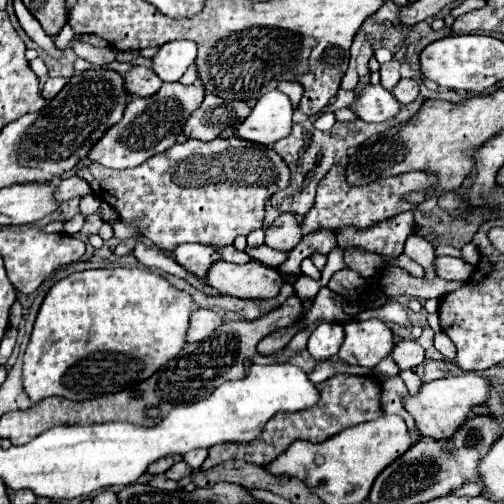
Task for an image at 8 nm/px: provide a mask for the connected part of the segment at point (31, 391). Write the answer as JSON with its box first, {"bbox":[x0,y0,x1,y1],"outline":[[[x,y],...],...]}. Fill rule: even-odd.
{"bbox":[22,267,196,402],"outline":[[[128,267],[90,269],[84,270],[84,272],[74,272],[68,278],[62,278],[46,294],[46,298],[44,298],[44,302],[40,306],[40,312],[36,316],[36,322],[34,322],[30,344],[28,344],[26,352],[24,352],[22,382],[24,382],[26,394],[30,396],[32,402],[40,402],[40,400],[44,400],[48,396],[64,396],[68,400],[88,400],[88,398],[98,398],[98,396],[104,396],[104,394],[122,392],[126,388],[134,388],[138,384],[138,380],[144,382],[146,378],[150,378],[156,370],[160,370],[160,366],[164,366],[164,362],[176,358],[176,354],[180,354],[180,350],[186,346],[188,322],[190,322],[190,314],[192,314],[194,306],[196,304],[186,294],[186,290],[178,290],[166,278],[162,278],[160,274],[154,274],[148,269]]]}

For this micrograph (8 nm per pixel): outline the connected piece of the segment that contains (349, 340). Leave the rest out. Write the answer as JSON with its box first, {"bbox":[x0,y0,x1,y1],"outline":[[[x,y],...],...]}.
{"bbox":[338,318,394,368],"outline":[[[370,318],[370,320],[350,320],[344,324],[344,344],[338,352],[340,360],[346,364],[374,368],[380,360],[384,360],[394,348],[394,336],[386,322]]]}

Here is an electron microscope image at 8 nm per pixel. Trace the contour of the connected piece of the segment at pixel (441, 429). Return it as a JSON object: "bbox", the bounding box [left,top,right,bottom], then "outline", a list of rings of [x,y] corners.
{"bbox":[402,372,488,438],"outline":[[[468,372],[462,376],[450,376],[426,382],[420,386],[418,394],[406,394],[402,402],[408,414],[412,414],[412,418],[416,420],[416,426],[422,436],[450,438],[456,432],[456,428],[470,418],[470,408],[482,404],[486,396],[488,396],[488,380],[474,372]]]}

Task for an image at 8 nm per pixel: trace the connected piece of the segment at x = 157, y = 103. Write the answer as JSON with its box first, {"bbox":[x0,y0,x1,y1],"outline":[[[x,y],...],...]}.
{"bbox":[88,82,206,168],"outline":[[[164,82],[162,88],[148,98],[134,96],[124,110],[124,118],[116,126],[112,126],[102,136],[100,142],[96,142],[88,158],[108,168],[134,168],[144,160],[152,158],[154,154],[166,152],[176,144],[176,138],[182,132],[182,126],[188,120],[188,114],[200,108],[200,102],[204,100],[204,96],[206,96],[206,90],[202,82],[196,82],[190,86],[184,86],[180,82],[172,82],[172,84]]]}

